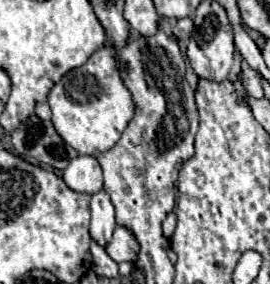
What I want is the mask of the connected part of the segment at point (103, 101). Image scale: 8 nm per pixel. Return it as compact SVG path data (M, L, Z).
M97 49L85 65L63 75L63 79L49 93L49 107L55 129L77 153L95 155L111 149L135 113L133 97L115 69L113 49Z

